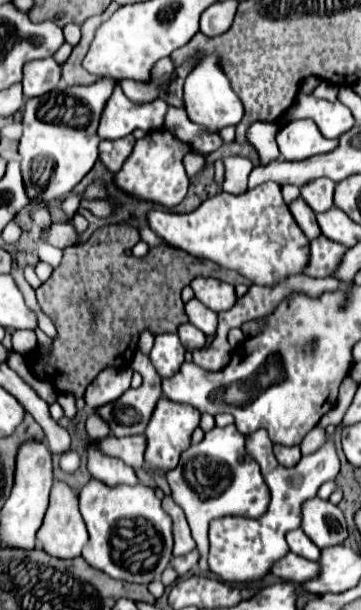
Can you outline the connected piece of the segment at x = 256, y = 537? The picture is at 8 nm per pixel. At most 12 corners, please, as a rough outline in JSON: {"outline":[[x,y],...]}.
{"outline":[[265,430],[247,438],[271,490],[263,516],[209,526],[209,570],[263,580],[287,556],[301,506],[339,474],[333,436],[285,468]]}

